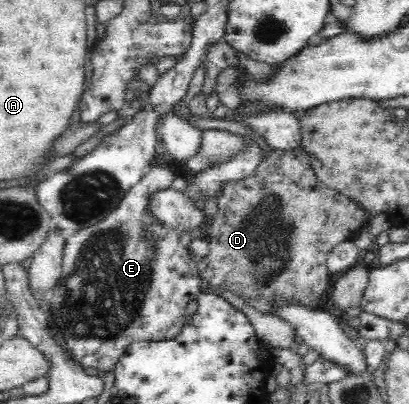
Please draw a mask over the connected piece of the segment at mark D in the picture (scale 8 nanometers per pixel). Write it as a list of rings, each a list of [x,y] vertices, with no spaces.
[[[271,148],[267,152],[267,156],[259,164],[259,168],[255,170],[253,176],[249,178],[243,178],[243,180],[237,180],[235,182],[227,182],[223,186],[223,192],[217,196],[218,210],[214,216],[207,239],[209,253],[202,259],[197,260],[199,278],[207,281],[211,287],[221,288],[225,291],[230,291],[245,300],[249,305],[259,309],[262,313],[268,312],[268,306],[271,299],[287,299],[291,302],[301,302],[303,305],[311,305],[317,300],[317,298],[323,298],[323,293],[329,284],[329,272],[327,266],[327,256],[331,249],[339,242],[344,240],[354,240],[361,229],[364,216],[366,213],[362,209],[362,206],[351,200],[349,197],[341,194],[333,187],[325,186],[316,177],[314,170],[311,168],[310,160],[306,151],[301,148],[291,148],[291,150],[278,150],[277,148]]]

